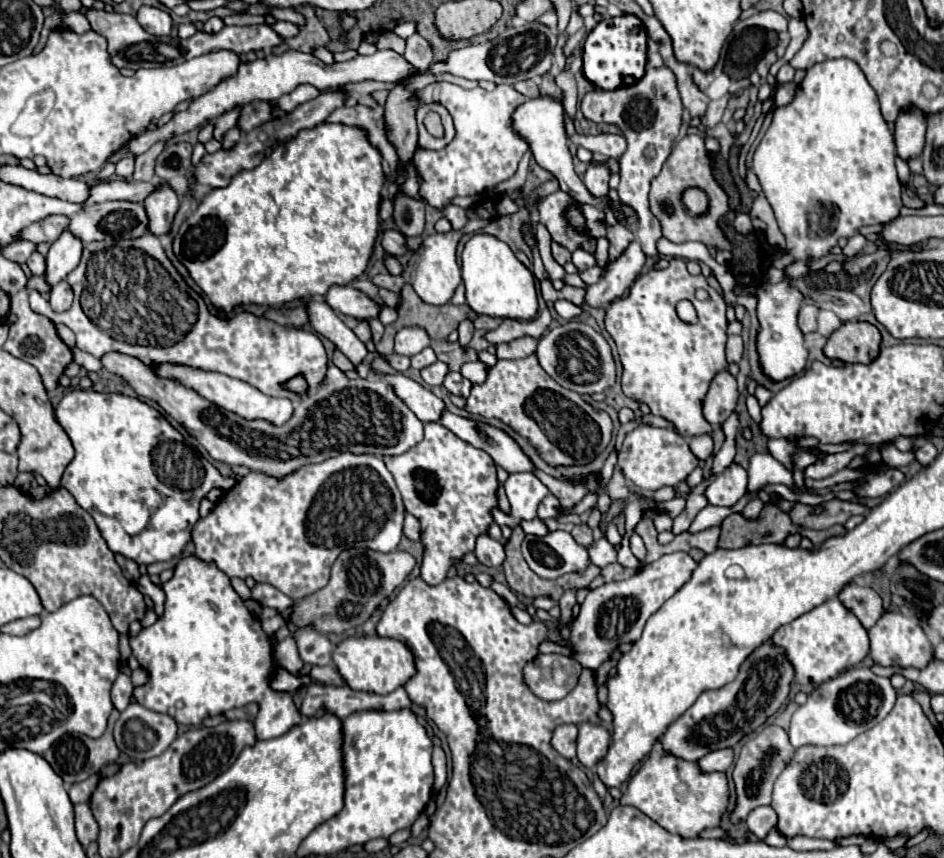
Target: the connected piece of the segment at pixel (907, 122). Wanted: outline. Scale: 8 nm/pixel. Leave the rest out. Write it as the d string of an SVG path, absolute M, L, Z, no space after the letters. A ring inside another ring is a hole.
M916 107L900 111L894 125L896 155L904 161L920 157L924 147L924 135L926 135L926 115Z

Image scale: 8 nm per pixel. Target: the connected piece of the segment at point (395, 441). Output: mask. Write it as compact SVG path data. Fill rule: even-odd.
M110 351L110 355L102 355L100 361L104 369L126 379L138 396L156 401L210 453L212 459L226 465L242 465L276 479L290 475L290 471L298 471L298 467L320 463L348 451L354 455L366 453L376 457L402 455L424 437L424 423L410 411L410 407L406 407L406 403L402 403L402 399L398 399L398 395L394 395L394 389L386 381L378 377L356 377L352 383L332 359L328 359L324 385L306 399L292 401L294 415L282 427L266 423L266 419L248 421L222 407L216 407L214 411L214 403L172 379L158 377L152 367L146 367L140 359L130 355Z

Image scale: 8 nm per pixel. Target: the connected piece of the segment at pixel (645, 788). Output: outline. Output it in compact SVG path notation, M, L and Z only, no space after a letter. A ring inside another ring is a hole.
M656 741L640 769L630 777L620 803L640 809L670 833L680 837L698 837L704 829L720 825L728 807L728 797L730 787L726 773L706 773L698 763L686 763L686 759L666 755L666 751L662 751L662 743Z

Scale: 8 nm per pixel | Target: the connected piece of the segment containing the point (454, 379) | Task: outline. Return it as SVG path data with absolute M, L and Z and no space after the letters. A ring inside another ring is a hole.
M448 373L446 379L444 379L444 389L452 395L458 395L458 397L466 399L470 395L472 383L468 379L464 379L460 373Z

